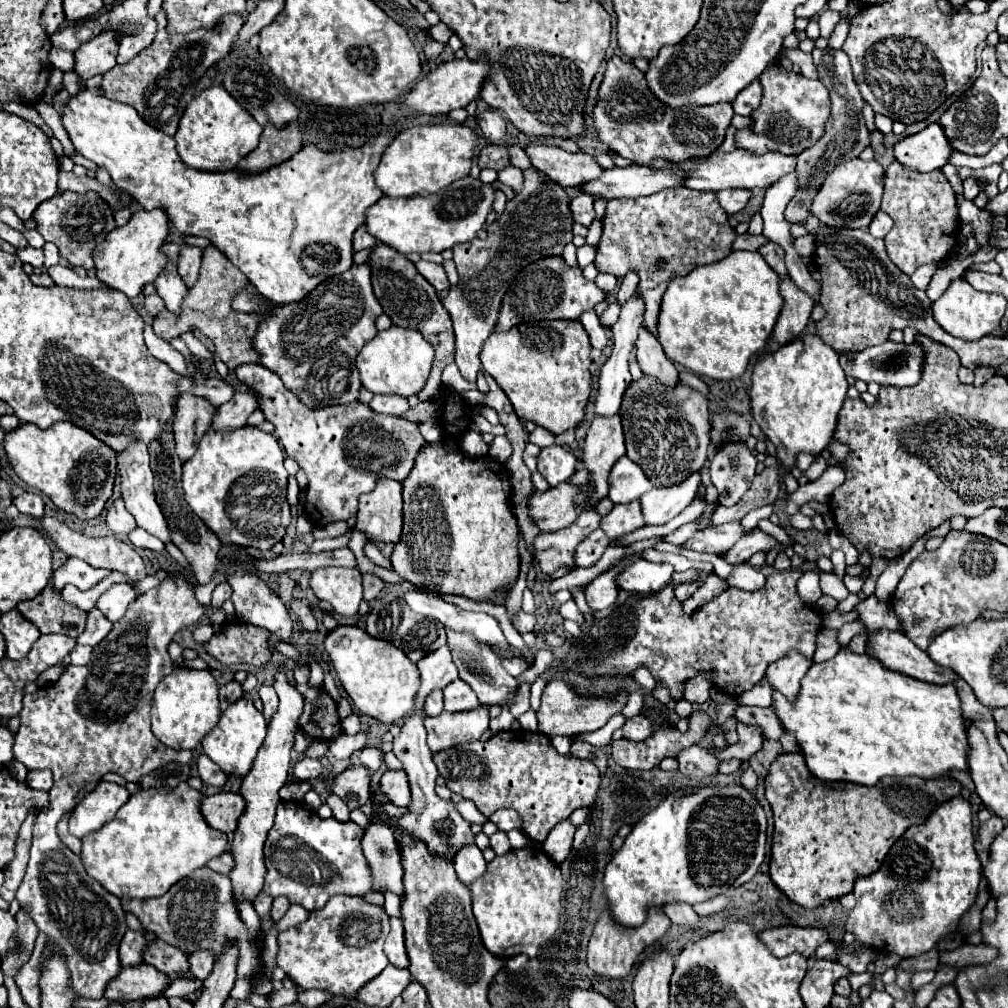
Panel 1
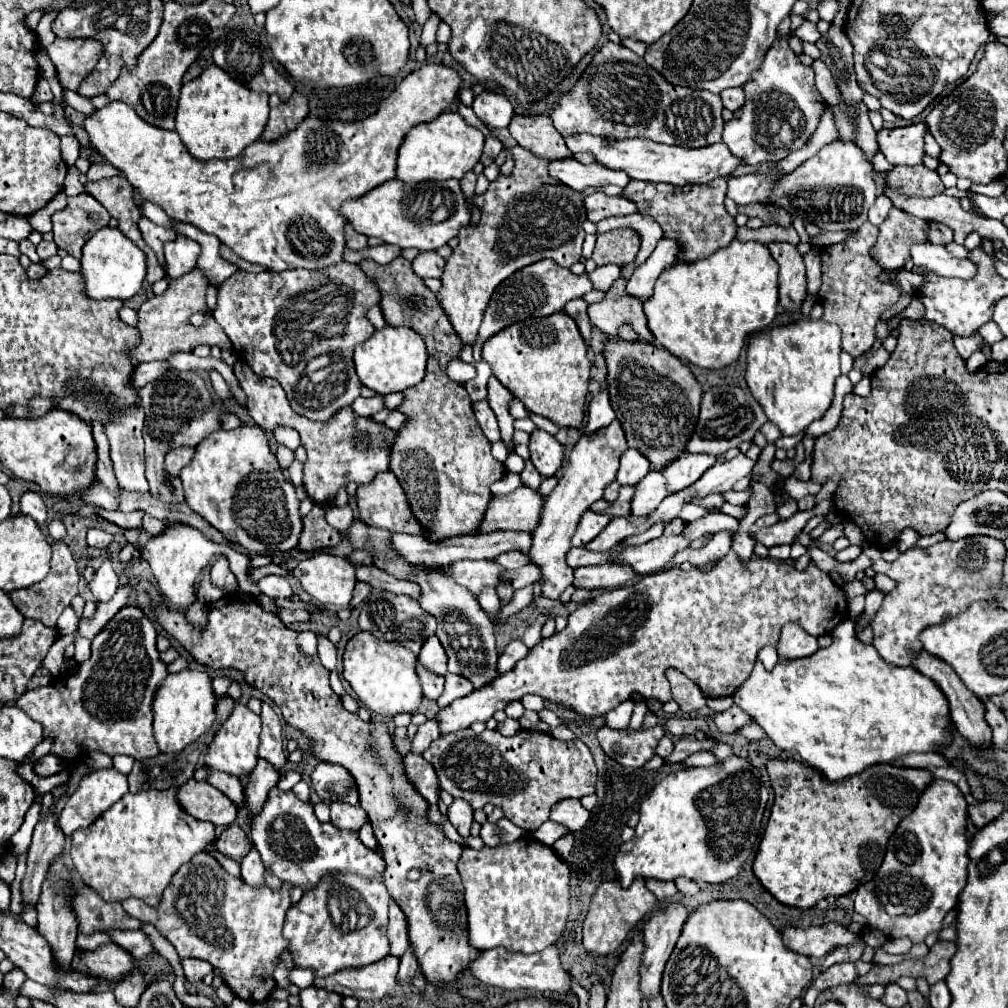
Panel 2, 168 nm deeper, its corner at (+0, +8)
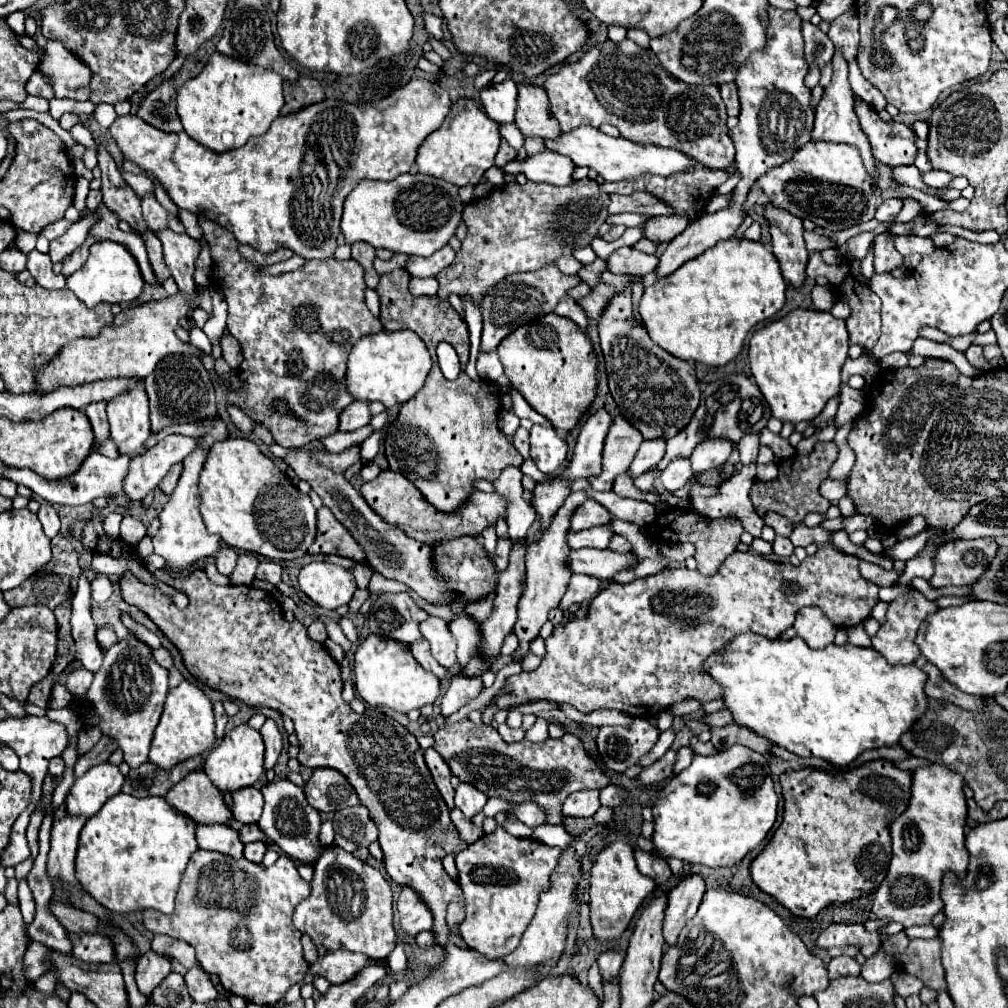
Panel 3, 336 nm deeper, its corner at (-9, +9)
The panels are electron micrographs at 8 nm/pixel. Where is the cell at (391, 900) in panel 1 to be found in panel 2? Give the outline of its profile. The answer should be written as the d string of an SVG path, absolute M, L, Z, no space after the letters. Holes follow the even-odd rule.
M277 787L271 789L259 817L251 819L251 841L273 875L291 885L299 885L303 891L313 889L327 873L349 871L363 877L381 877L385 871L383 857L367 849L355 831L341 831L331 823L319 823L311 803L303 803L293 791L281 791Z

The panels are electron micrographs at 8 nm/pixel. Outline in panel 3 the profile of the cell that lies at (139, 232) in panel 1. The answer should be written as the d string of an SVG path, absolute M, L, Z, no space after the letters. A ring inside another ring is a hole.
M102 240L90 246L90 256L86 264L68 276L66 286L72 292L76 292L76 296L88 308L94 308L98 302L120 304L120 302L136 300L144 288L144 278L140 274L136 258L130 254L130 250L124 244L114 242L114 240Z

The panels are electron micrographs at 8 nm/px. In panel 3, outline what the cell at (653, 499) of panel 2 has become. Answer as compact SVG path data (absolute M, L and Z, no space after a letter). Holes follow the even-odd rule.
M688 458L674 460L674 462L660 474L660 482L662 482L662 486L664 486L668 492L680 490L690 478L692 478L692 468L690 468L690 460L688 460Z

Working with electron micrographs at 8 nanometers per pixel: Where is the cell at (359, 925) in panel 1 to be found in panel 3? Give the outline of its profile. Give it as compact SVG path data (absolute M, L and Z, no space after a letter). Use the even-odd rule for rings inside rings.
M330 846L316 860L310 886L310 896L296 906L294 926L302 934L308 934L316 946L324 946L328 952L346 948L374 960L386 958L396 948L392 888L374 866L356 860L338 846Z

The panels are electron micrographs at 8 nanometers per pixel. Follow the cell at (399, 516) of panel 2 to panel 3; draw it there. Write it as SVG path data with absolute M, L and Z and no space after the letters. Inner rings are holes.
M382 470L378 478L364 482L360 492L364 500L368 502L368 506L380 518L384 518L388 524L404 530L408 536L422 540L426 544L434 544L440 540L452 540L460 536L480 536L482 530L486 530L488 526L496 526L498 518L500 516L506 518L506 512L508 512L508 500L504 496L496 492L484 494L476 490L476 494L472 494L472 500L468 500L468 504L464 504L460 512L442 514L436 508L432 508L432 504L428 504L424 496L420 496L420 490L410 480L406 480L400 472L394 472L394 470Z

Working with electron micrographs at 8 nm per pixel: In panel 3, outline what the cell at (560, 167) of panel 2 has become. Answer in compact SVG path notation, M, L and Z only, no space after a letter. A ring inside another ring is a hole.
M546 150L536 156L528 156L522 164L510 162L510 164L502 166L502 172L504 174L522 172L522 174L526 174L528 180L548 182L548 184L556 184L556 186L568 186L574 182L572 160L568 160L568 156L562 156L552 150Z

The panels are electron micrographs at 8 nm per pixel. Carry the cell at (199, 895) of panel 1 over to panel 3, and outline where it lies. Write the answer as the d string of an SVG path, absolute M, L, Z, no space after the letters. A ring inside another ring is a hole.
M196 850L186 866L186 872L180 882L176 896L176 908L172 914L162 914L152 908L142 912L144 926L150 932L168 934L188 942L196 950L196 960L208 974L216 974L222 986L236 996L248 998L248 1002L260 1006L272 1006L284 998L286 990L292 984L304 980L308 972L308 962L302 956L302 934L292 924L294 908L310 892L310 884L304 882L296 870L296 864L288 856L280 856L278 862L270 868L262 864L252 864L248 860L234 860L220 852Z

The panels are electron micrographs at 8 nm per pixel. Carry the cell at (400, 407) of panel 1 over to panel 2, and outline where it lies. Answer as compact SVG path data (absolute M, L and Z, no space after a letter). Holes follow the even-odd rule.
M375 395L371 399L365 399L365 397L357 397L355 403L351 405L351 409L355 413L359 413L359 417L371 417L375 415L377 411L383 409L383 397L381 395Z

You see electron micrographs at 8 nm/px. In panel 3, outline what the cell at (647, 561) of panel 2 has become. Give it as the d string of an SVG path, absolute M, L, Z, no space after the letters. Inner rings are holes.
M582 548L572 550L570 556L570 568L576 574L588 574L602 580L612 580L620 570L632 570L638 564L638 556L634 552L614 552L610 548L606 550L594 550L594 548Z

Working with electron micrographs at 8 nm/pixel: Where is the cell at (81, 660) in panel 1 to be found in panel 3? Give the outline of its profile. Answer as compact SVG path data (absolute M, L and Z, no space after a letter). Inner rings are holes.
M86 574L80 576L80 584L76 596L72 600L72 638L76 642L76 660L96 672L102 664L102 648L96 640L96 624L92 620L92 604L90 604L90 582Z

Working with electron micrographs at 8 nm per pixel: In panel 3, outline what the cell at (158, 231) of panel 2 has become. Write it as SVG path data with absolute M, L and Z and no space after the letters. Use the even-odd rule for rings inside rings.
M144 196L142 198L142 212L144 212L144 220L146 220L150 230L160 232L160 230L168 228L170 214L160 206L160 202L154 196Z

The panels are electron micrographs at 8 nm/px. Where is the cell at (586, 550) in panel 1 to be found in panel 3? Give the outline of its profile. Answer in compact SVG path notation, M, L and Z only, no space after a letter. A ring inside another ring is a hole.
M586 500L580 508L576 508L572 516L572 532L608 524L610 520L612 520L612 514L604 506L600 506L596 500Z

